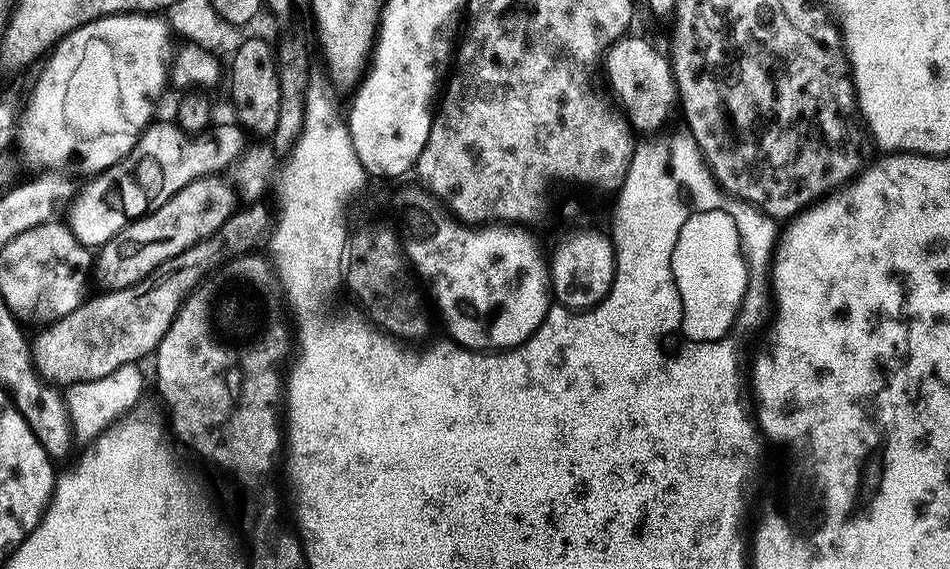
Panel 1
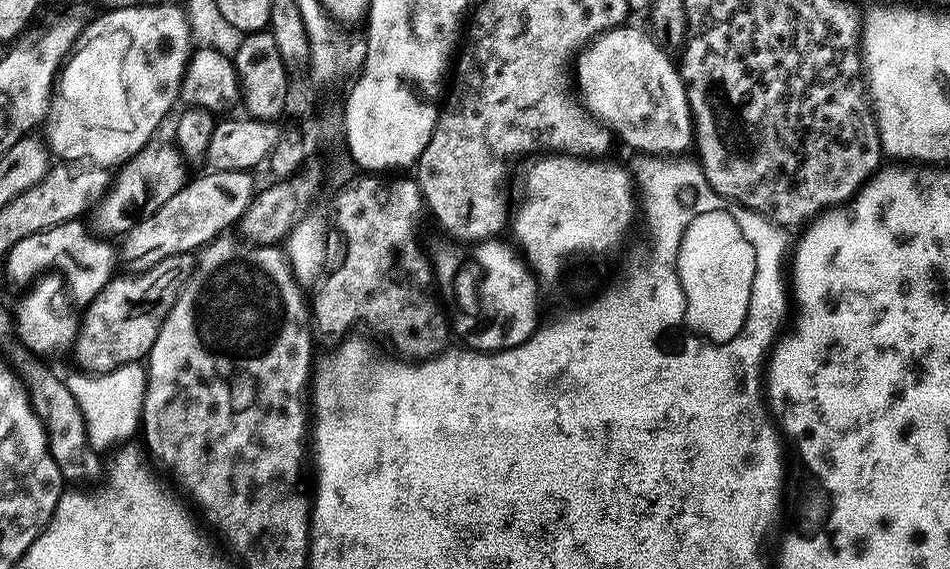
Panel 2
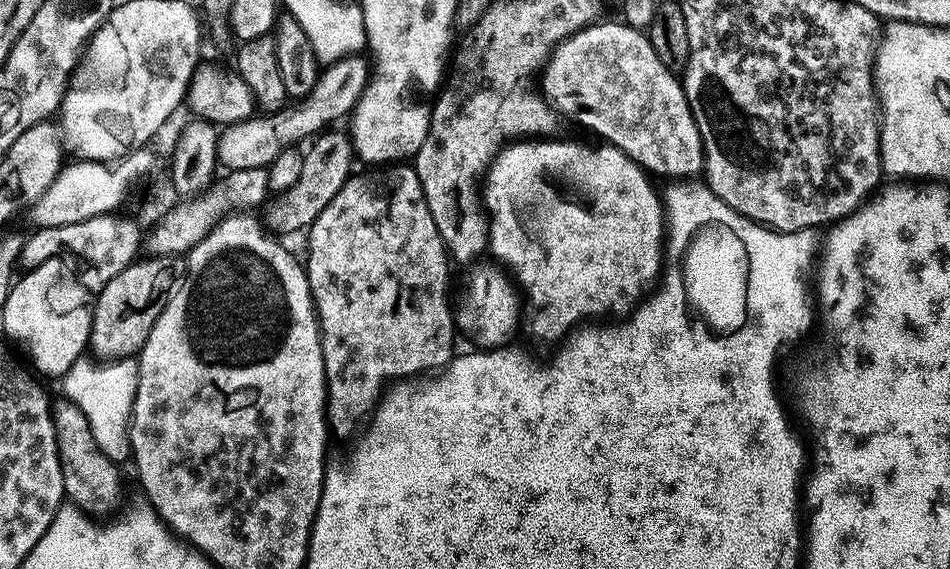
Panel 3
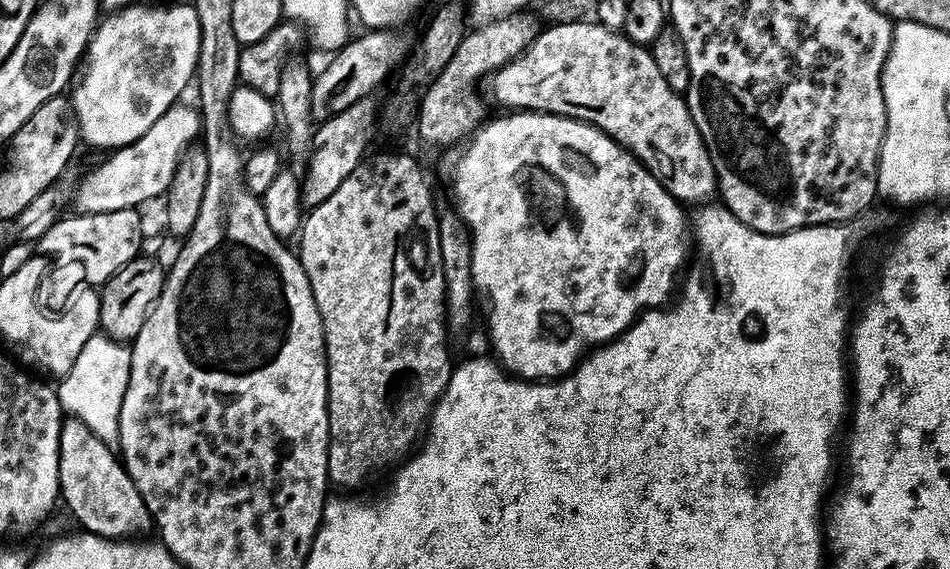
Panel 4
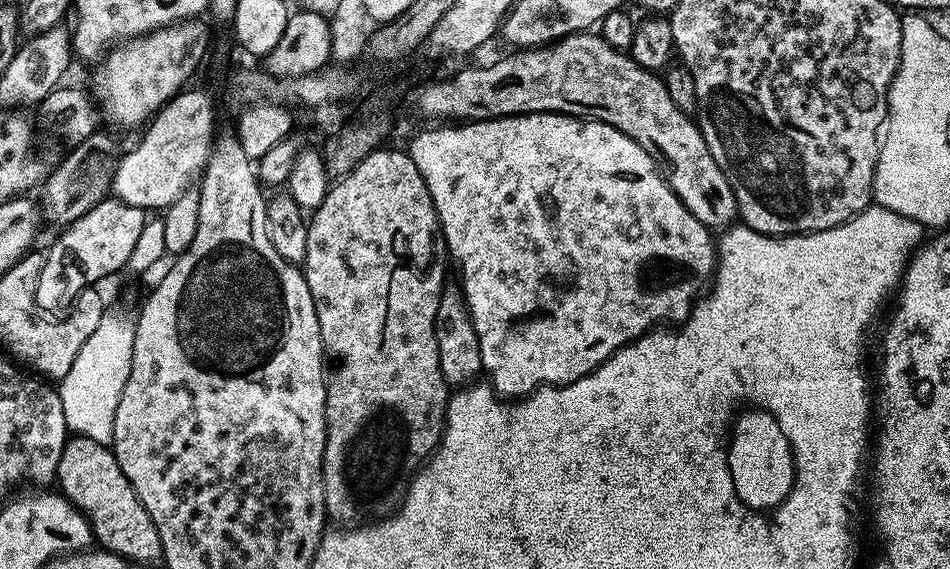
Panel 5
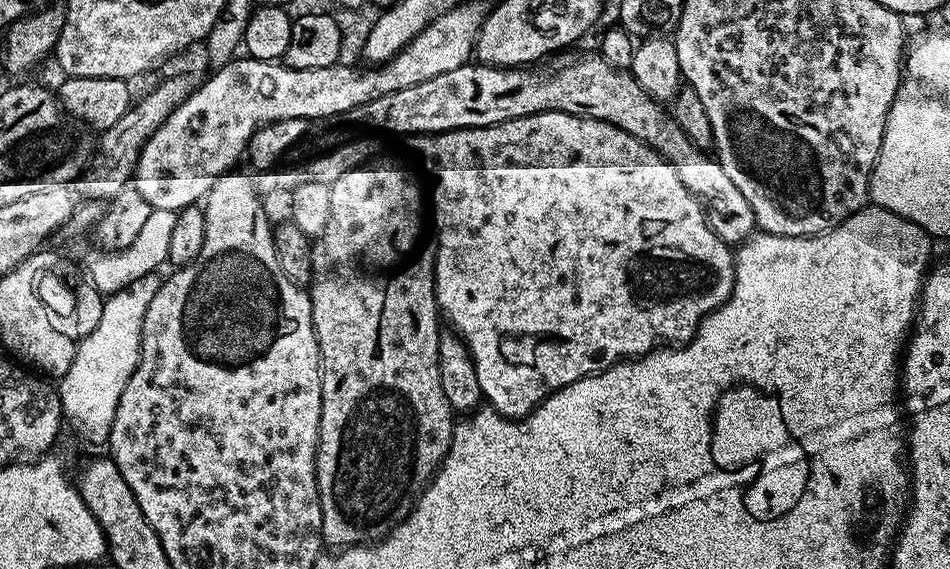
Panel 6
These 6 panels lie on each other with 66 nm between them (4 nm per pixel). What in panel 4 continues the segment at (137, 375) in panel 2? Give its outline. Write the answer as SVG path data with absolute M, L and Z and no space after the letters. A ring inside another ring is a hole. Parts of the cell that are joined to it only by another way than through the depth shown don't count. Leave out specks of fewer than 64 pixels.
M97 334L82 346L82 354L78 354L74 366L70 366L58 384L61 409L69 417L84 422L110 449L120 442L120 411L130 382L131 365L132 350L127 343Z

